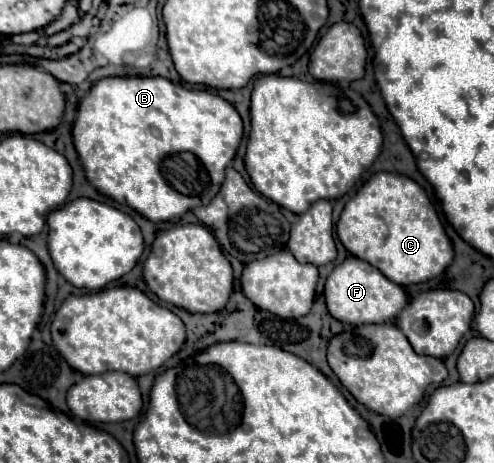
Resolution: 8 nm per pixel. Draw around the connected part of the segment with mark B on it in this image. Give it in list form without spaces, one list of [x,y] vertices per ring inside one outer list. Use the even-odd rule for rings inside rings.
[[[103,78],[95,82],[81,100],[73,124],[73,142],[87,180],[115,202],[137,210],[153,222],[167,222],[175,216],[211,202],[219,192],[225,168],[233,160],[243,138],[243,120],[239,112],[221,96],[207,90],[189,90],[167,78]]]

